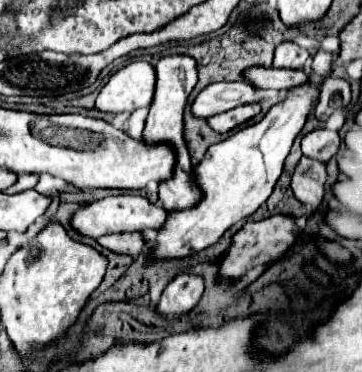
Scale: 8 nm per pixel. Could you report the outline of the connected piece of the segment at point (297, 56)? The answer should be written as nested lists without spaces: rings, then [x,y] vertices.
[[[282,41],[274,51],[274,67],[286,67],[286,69],[302,69],[310,53],[292,41]]]

